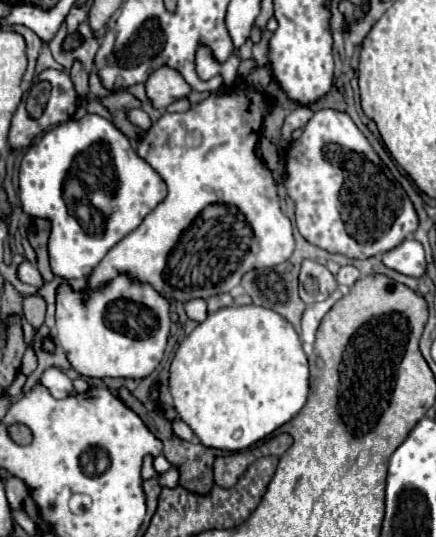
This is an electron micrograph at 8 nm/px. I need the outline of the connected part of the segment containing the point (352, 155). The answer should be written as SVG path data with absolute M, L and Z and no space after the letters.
M320 109L302 129L298 141L290 143L284 151L286 157L286 191L296 203L296 227L302 237L328 253L342 253L352 259L366 259L380 255L400 245L418 227L416 211L400 185L392 179L392 173L382 165L372 145L366 141L354 121L340 111Z

